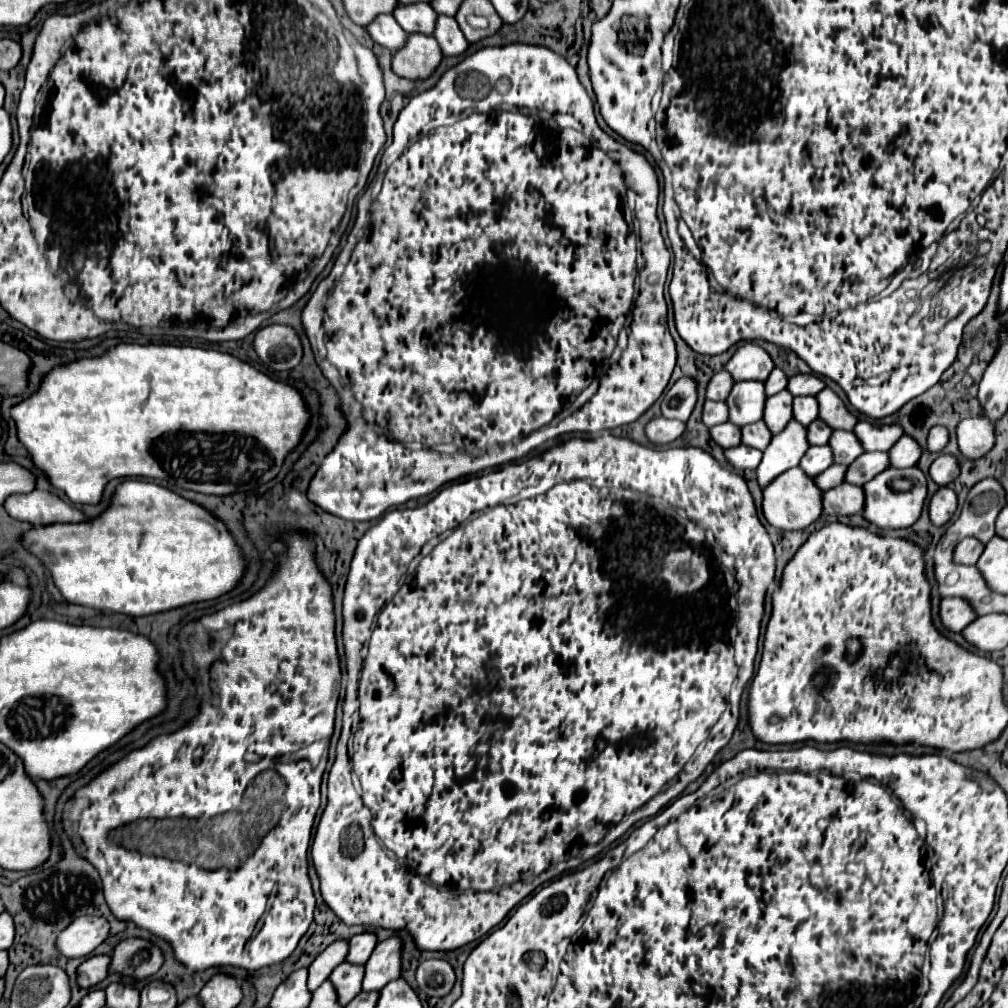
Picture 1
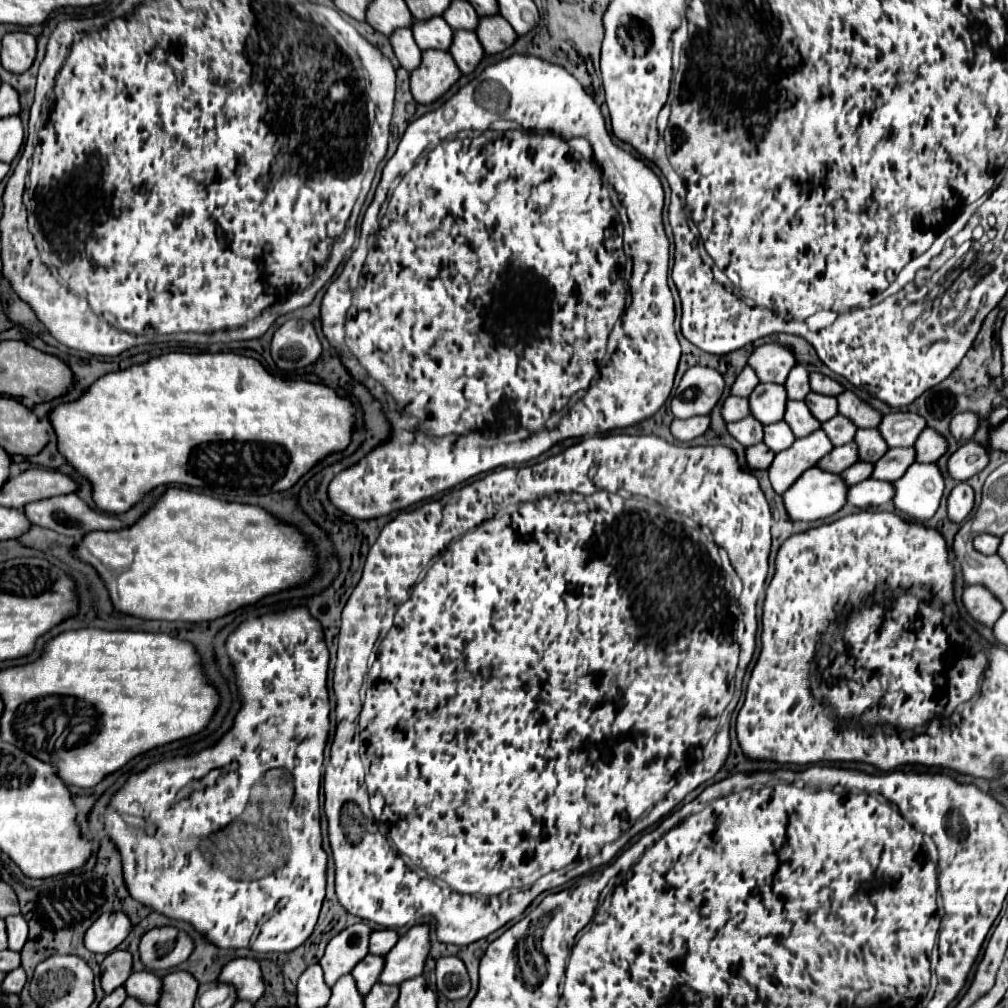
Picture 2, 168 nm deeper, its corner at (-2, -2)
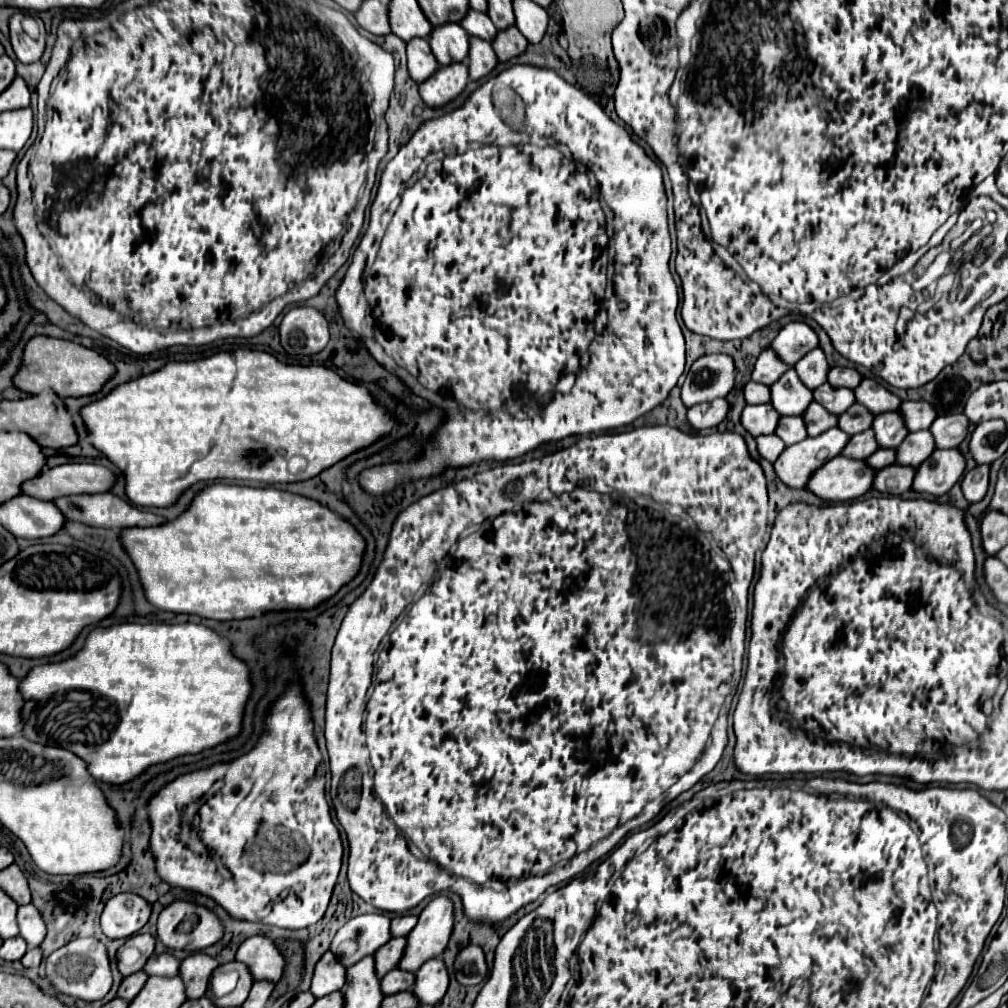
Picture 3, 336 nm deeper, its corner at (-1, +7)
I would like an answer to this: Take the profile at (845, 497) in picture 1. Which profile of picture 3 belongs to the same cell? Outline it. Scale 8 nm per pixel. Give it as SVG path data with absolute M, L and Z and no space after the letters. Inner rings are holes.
M888 465L880 471L876 471L872 489L884 493L884 495L902 495L904 491L910 489L912 485L912 467L902 467L902 465Z

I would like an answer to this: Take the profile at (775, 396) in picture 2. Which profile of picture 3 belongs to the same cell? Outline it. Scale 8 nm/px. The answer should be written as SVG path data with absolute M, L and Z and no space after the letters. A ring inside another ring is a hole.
M788 369L776 383L770 385L770 403L780 415L802 415L810 401L812 391L800 383L794 369Z

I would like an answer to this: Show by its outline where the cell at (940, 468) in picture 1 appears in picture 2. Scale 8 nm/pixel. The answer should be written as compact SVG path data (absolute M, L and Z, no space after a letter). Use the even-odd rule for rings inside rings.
M969 440L955 454L951 454L947 468L955 480L963 482L985 470L987 464L989 464L989 448L981 442Z

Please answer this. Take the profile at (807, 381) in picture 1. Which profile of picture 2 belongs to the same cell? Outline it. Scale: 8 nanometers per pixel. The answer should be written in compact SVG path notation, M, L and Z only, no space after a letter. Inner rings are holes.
M811 374L809 378L811 378L811 390L813 390L813 392L827 394L827 396L837 396L837 394L845 392L845 388L843 388L837 380L833 380L833 378L829 378L829 376Z

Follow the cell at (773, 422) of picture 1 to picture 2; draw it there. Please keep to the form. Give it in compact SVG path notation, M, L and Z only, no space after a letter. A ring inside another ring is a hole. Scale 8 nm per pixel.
M797 400L787 402L785 422L791 426L791 430L797 438L805 438L805 436L809 436L809 434L813 434L815 430L821 428L821 422L817 422L817 418L813 418L807 404L797 402Z

